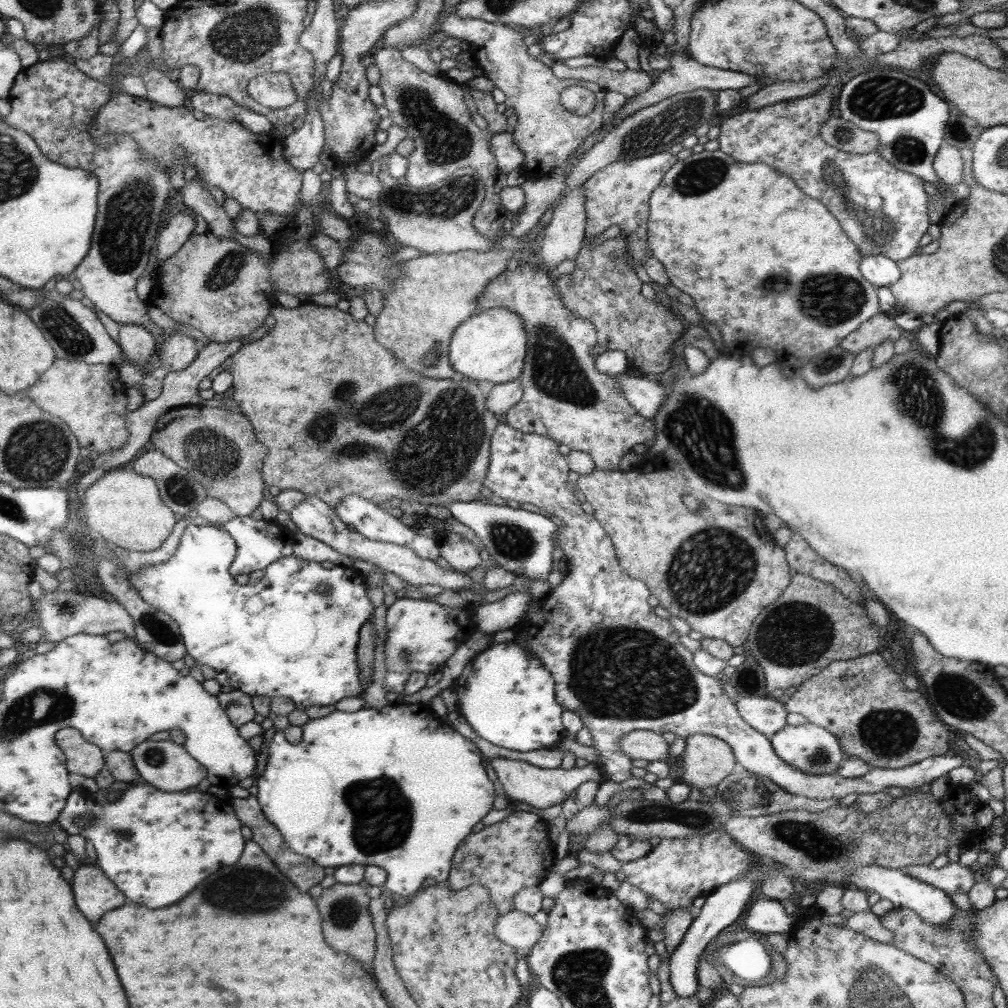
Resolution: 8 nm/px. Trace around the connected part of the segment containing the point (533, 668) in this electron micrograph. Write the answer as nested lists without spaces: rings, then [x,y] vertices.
[[[514,640],[487,646],[473,656],[452,684],[458,697],[458,712],[470,728],[486,742],[508,750],[528,752],[552,747],[564,737],[563,708],[556,702],[554,677],[538,655],[526,652]]]

